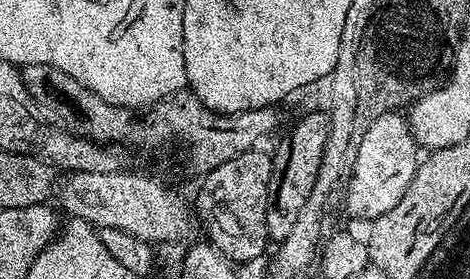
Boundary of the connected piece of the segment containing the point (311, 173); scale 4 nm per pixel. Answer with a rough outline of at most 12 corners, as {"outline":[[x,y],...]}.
{"outline":[[310,111],[290,135],[266,218],[271,240],[292,233],[316,185],[330,117]]}

